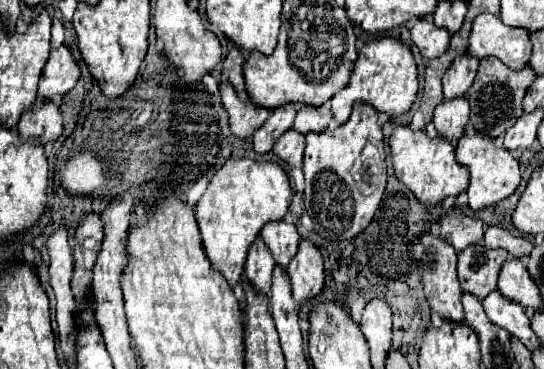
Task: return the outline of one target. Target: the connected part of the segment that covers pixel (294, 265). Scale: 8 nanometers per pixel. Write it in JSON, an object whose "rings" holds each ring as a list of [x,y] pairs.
{"rings":[[[301,241],[299,251],[291,261],[287,273],[291,279],[291,291],[293,291],[297,309],[307,301],[315,299],[323,291],[323,281],[325,281],[323,259],[319,249],[313,243]]]}

